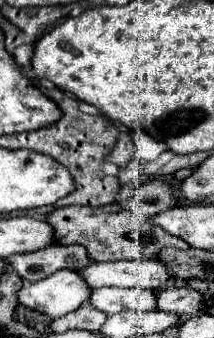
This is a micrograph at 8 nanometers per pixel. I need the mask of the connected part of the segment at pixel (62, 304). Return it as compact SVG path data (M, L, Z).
M61 269L61 271L53 273L51 277L41 279L37 283L25 283L19 291L19 303L55 319L55 317L63 317L63 315L79 309L81 305L85 305L87 295L91 295L91 287L87 287L83 275L79 271Z

